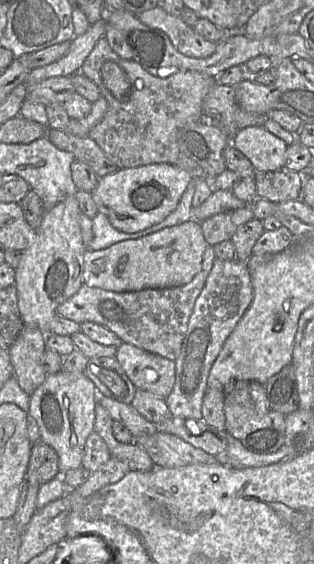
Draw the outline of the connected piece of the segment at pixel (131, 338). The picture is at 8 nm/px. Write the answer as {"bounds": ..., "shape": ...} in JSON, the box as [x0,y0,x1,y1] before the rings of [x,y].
{"bounds":[56,244,216,361],"shape":[[[208,244],[203,255],[201,270],[189,283],[173,288],[114,292],[83,283],[73,296],[58,306],[56,313],[78,324],[83,322],[100,324],[114,332],[124,343],[174,361],[181,352],[196,299],[204,288],[216,258],[213,246]]]}

